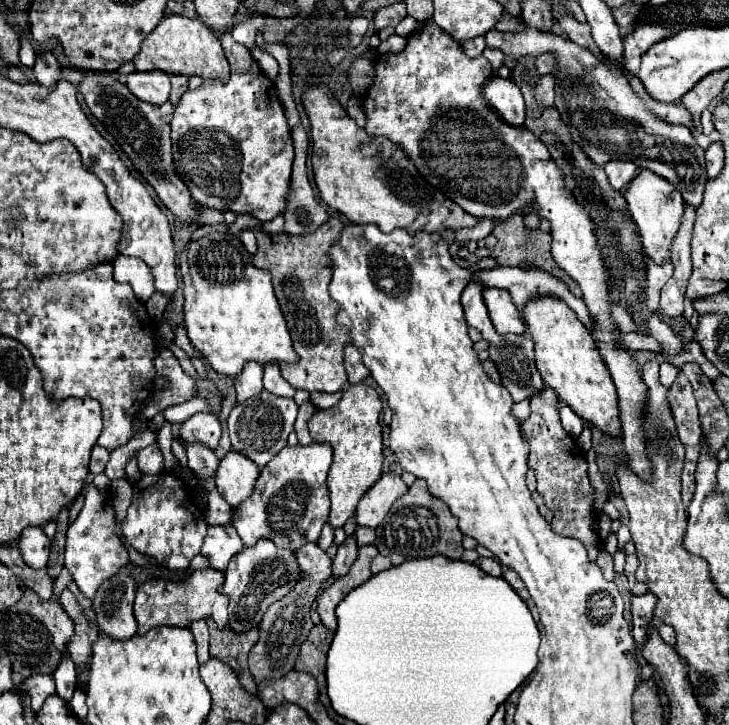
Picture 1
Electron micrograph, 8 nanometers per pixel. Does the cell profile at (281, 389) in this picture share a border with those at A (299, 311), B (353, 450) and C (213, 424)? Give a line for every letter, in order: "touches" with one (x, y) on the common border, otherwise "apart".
A: touches (284, 378)
B: apart
C: apart

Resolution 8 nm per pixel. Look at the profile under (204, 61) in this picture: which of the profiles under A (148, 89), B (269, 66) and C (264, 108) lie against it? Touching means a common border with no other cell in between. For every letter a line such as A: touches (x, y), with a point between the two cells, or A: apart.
A: touches (153, 70)
B: apart
C: touches (228, 63)

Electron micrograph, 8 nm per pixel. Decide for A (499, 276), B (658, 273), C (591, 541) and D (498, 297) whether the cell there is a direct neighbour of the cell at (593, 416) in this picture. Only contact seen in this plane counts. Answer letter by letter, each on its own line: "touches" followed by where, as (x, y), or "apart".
A: touches (566, 305)
B: apart
C: touches (554, 391)
D: touches (524, 321)

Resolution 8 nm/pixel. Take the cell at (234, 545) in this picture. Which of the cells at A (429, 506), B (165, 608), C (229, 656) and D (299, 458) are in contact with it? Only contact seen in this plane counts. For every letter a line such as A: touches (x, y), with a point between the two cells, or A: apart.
A: apart
B: touches (216, 568)
C: apart
D: touches (237, 533)

